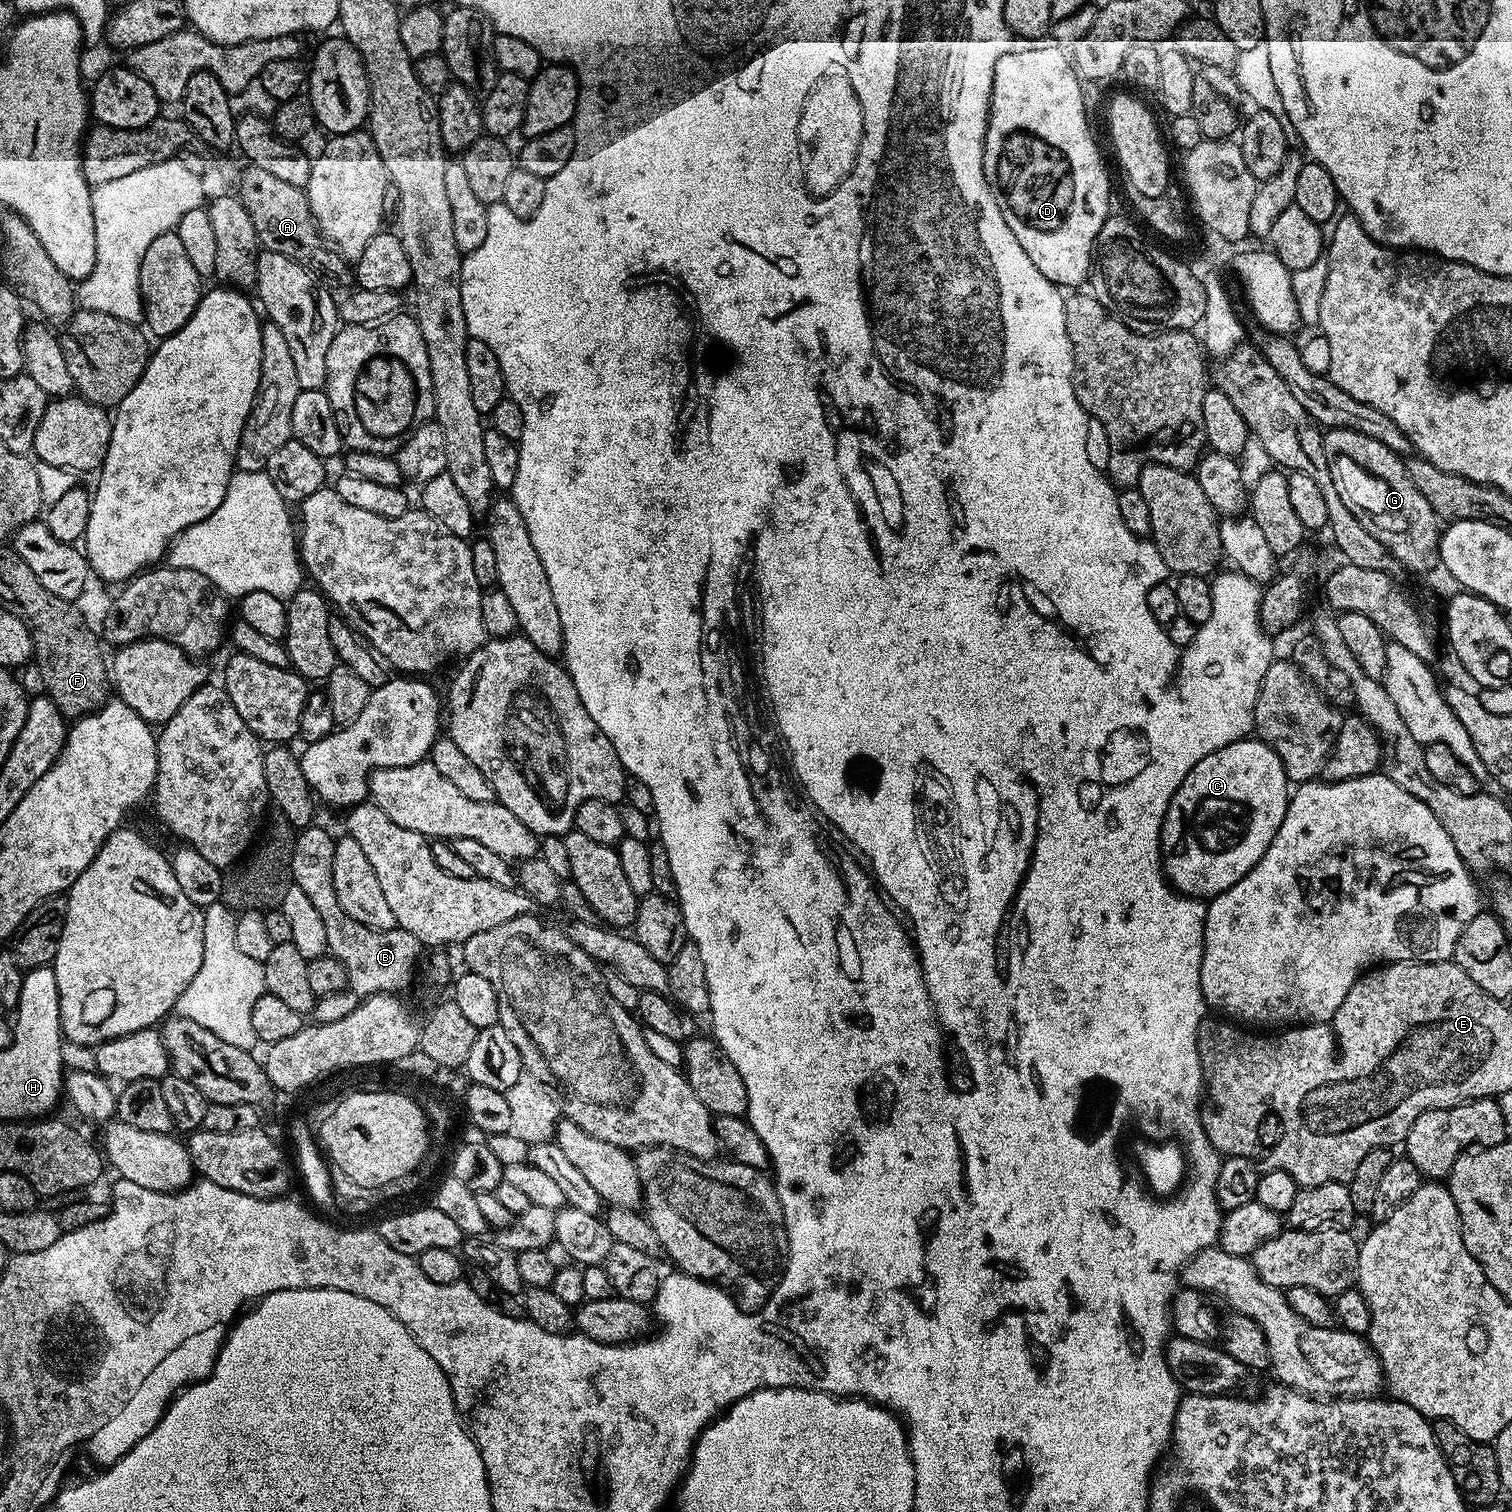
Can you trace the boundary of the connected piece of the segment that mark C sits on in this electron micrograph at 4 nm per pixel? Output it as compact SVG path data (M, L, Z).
M1245 738L1238 742L1230 742L1230 746L1222 746L1214 754L1206 754L1206 758L1202 758L1202 762L1198 762L1198 766L1194 766L1194 770L1190 770L1190 774L1186 774L1186 778L1182 782L1182 786L1178 786L1174 798L1170 798L1166 818L1160 827L1160 859L1168 883L1177 892L1193 898L1211 898L1230 890L1230 886L1237 884L1260 861L1262 854L1266 854L1270 842L1274 842L1274 834L1278 834L1278 826L1282 826L1282 818L1286 818L1289 795L1290 781L1278 754L1269 744L1265 744L1259 738Z

